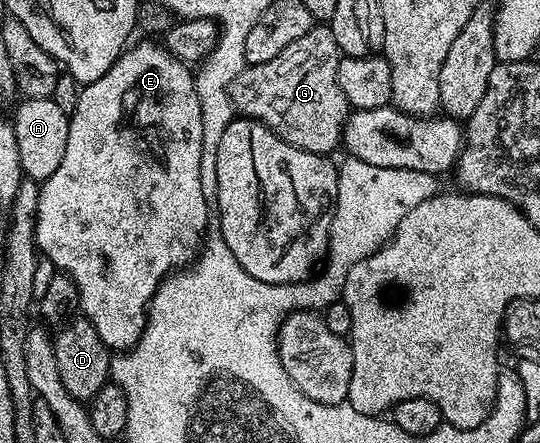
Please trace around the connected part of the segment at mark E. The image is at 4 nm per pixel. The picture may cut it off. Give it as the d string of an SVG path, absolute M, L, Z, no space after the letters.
M142 40L139 46L131 45L118 55L117 60L100 76L100 80L85 83L78 95L78 103L70 115L68 128L68 148L64 148L64 160L60 160L60 168L52 172L40 186L40 204L36 218L36 236L34 241L41 257L54 265L55 271L66 274L78 289L78 304L81 313L96 328L100 340L109 346L111 351L125 352L133 348L140 340L146 327L146 316L152 296L158 291L158 285L171 274L187 267L198 257L207 237L206 225L212 222L212 206L204 196L204 188L200 184L200 156L204 144L204 124L200 112L200 100L196 92L194 74L191 67L181 62L170 53L165 45L153 46L153 41Z

